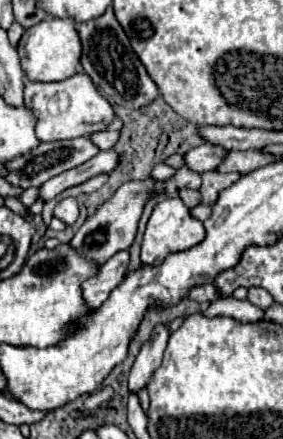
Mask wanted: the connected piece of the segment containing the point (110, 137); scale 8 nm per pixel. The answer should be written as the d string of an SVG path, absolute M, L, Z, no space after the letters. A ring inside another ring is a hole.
M98 131L98 133L90 135L92 143L96 143L96 147L100 147L100 149L112 149L116 145L118 137L120 137L118 131Z

